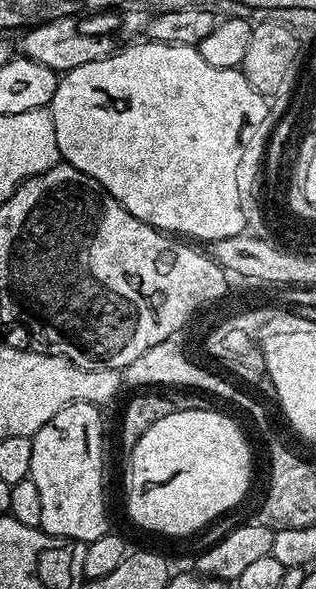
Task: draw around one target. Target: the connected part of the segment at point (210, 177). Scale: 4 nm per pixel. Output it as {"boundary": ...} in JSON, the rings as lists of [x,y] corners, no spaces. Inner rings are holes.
{"boundary":[[[149,39],[143,42],[143,45],[128,46],[127,44],[125,48],[110,57],[84,63],[84,67],[67,69],[59,76],[56,95],[50,100],[48,106],[54,115],[54,130],[59,154],[64,158],[65,164],[74,165],[92,179],[99,181],[129,213],[136,215],[136,219],[154,226],[155,229],[161,229],[171,235],[181,235],[195,242],[203,241],[203,243],[246,233],[247,213],[242,205],[242,199],[238,193],[235,193],[235,165],[238,165],[240,141],[250,138],[255,126],[264,122],[262,116],[267,113],[267,98],[261,97],[238,69],[212,67],[212,63],[206,62],[195,46],[165,45]]]}

